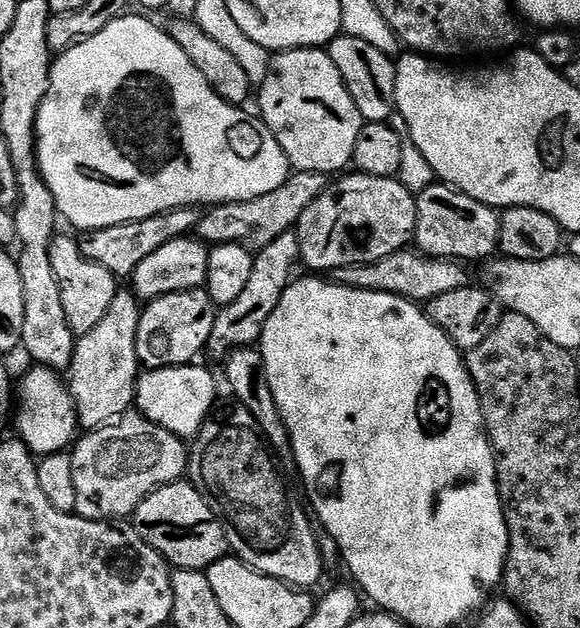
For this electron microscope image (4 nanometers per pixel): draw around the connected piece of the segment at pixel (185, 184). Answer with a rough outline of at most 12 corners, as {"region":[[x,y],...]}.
{"region":[[166,29],[51,64],[39,171],[79,232],[293,167]]}

